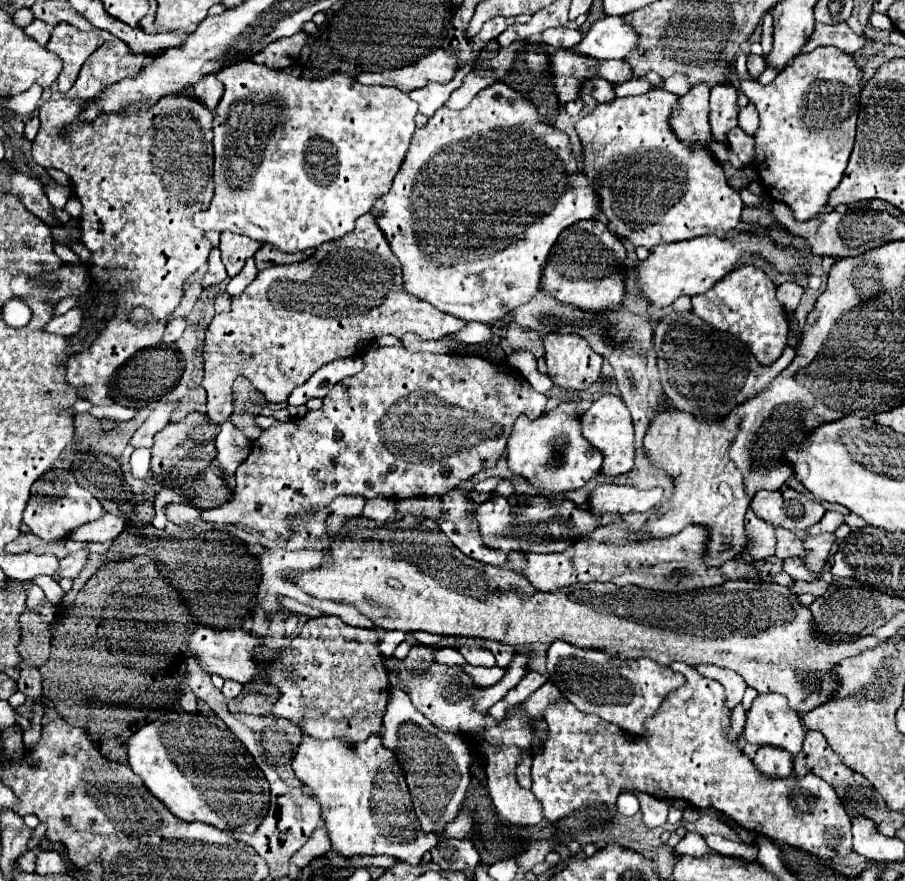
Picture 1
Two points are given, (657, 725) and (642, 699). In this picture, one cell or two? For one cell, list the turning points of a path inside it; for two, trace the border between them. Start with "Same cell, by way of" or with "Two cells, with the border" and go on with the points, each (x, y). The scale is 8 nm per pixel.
Two cells, with the border (610, 723), (620, 725), (632, 734), (643, 734), (645, 732), (645, 721), (657, 713), (657, 709), (671, 691), (681, 687)

